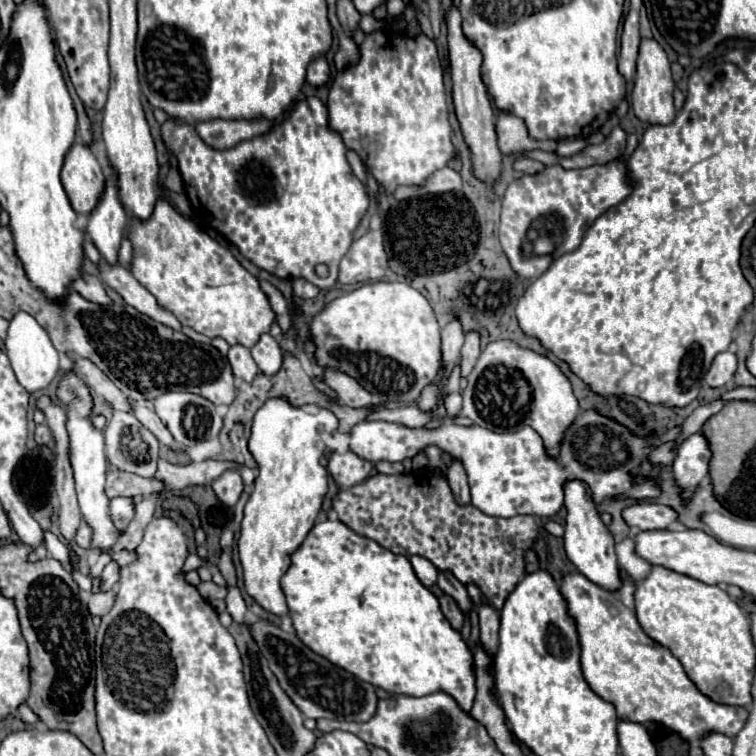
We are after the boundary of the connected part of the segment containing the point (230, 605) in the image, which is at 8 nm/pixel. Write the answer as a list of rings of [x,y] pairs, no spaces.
[[[227,587],[227,597],[225,597],[225,601],[227,601],[227,611],[231,613],[233,621],[235,621],[235,623],[241,623],[241,621],[245,619],[245,611],[247,611],[245,601],[243,601],[243,597],[241,597],[241,591],[239,591],[237,587]]]

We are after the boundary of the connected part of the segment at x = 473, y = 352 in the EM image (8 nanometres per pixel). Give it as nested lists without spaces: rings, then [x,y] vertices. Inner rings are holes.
[[[467,331],[465,335],[465,345],[461,349],[461,375],[467,377],[471,373],[471,369],[475,367],[475,361],[481,353],[481,337],[477,331]]]

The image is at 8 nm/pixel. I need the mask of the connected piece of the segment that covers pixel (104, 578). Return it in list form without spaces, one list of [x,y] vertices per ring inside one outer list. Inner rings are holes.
[[[109,563],[105,569],[103,569],[103,575],[101,575],[101,591],[111,591],[115,587],[119,579],[119,565],[117,563]]]

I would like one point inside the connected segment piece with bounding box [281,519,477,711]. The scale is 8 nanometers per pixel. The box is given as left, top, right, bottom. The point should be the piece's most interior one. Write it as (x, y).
(361, 607)

